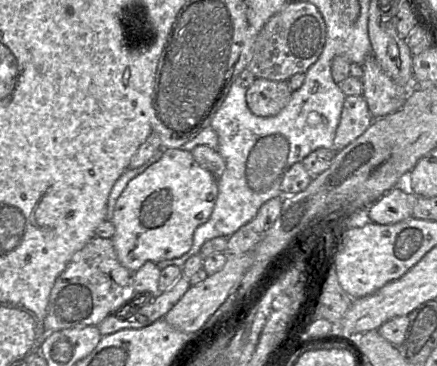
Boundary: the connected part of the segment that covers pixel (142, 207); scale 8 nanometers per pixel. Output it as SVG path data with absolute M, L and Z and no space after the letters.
M169 148L163 150L162 157L153 165L148 167L144 172L128 182L125 189L117 199L114 211L110 221L115 227L115 232L111 240L113 241L119 262L131 272L136 272L147 261L155 263L163 260L180 258L187 253L193 245L193 234L198 226L204 224L210 218L218 196L218 179L215 178L209 171L202 168L194 159L191 151L181 148Z

